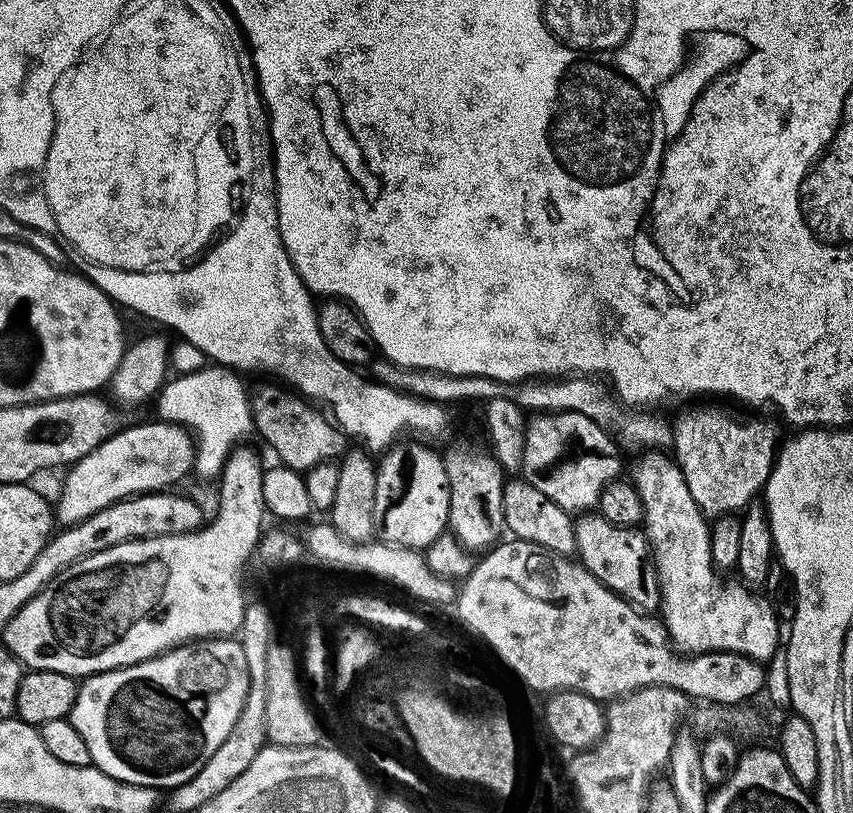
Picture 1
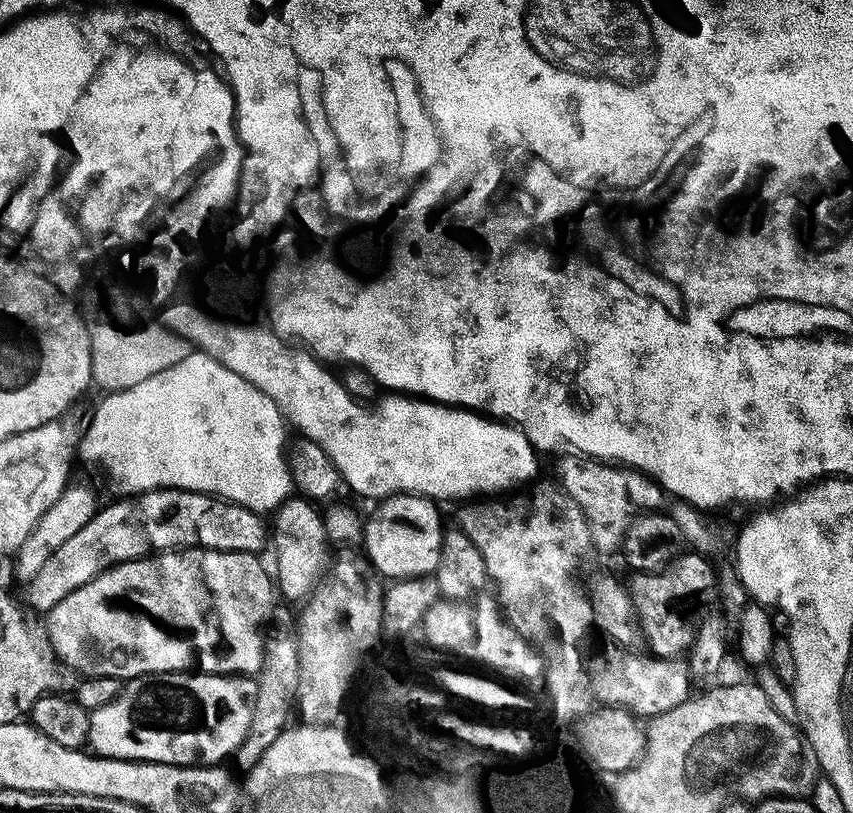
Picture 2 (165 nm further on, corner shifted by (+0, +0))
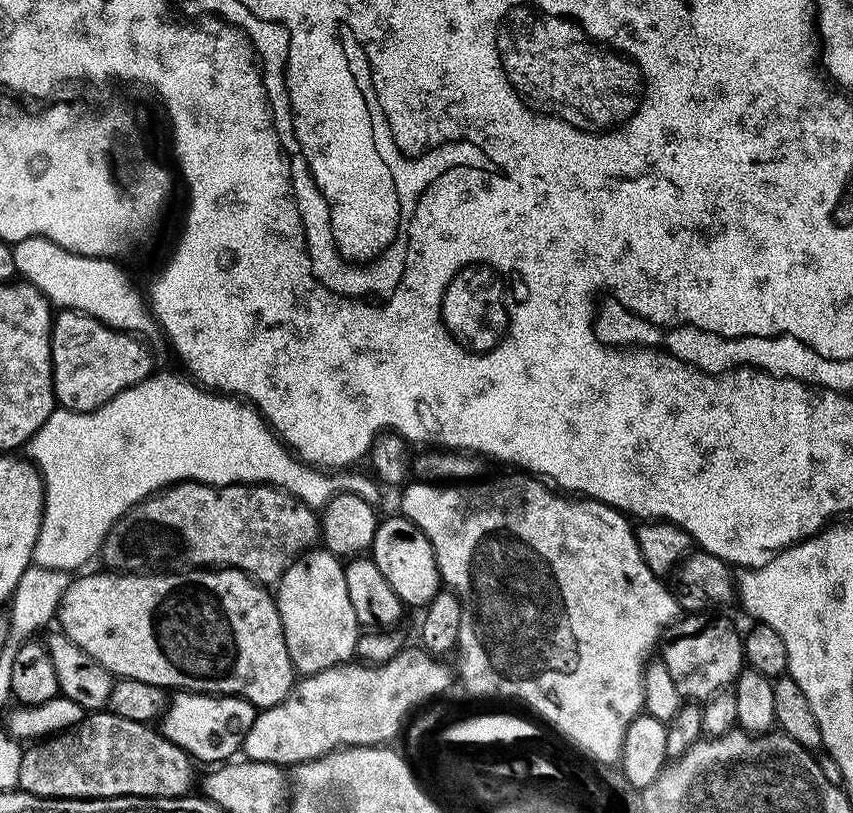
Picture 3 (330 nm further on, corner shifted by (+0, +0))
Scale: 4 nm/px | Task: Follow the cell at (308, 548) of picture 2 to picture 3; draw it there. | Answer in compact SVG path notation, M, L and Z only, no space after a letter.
M327 550L309 551L293 560L292 565L284 571L280 583L274 592L276 609L282 622L287 654L293 669L299 675L312 675L334 665L347 663L356 656L356 643L362 635L354 606L350 606L350 594L346 591L346 574L341 557Z

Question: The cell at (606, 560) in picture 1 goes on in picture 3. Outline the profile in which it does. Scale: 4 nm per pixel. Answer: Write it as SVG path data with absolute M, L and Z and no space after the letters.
M684 614L677 619L670 629L672 641L663 645L662 659L666 670L670 670L670 678L674 686L678 686L678 694L688 702L705 702L722 691L731 689L739 678L740 672L746 668L744 642L741 629L732 625L728 616L712 616L716 614Z

